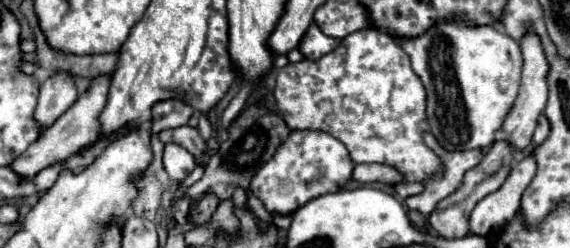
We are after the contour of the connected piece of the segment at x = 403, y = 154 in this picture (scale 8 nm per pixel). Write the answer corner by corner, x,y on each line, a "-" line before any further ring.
376,27
350,33
344,37
340,47
336,47
336,51
324,55
318,61
302,59
300,63
288,63
282,67
276,73
274,97
276,107
290,129
324,131
348,147
354,163
386,163
402,171
404,181
394,185
394,191
400,199
422,193
422,181
428,175
440,171
440,159
436,159
436,155
422,141
422,133
428,129
424,85
412,71
408,55
396,47
388,33
382,33

